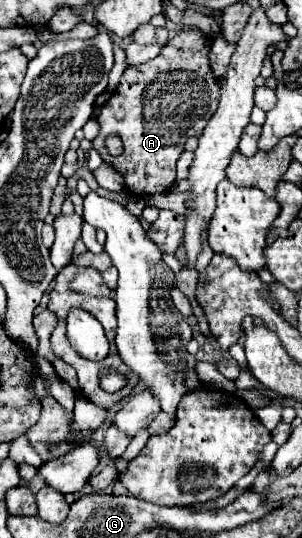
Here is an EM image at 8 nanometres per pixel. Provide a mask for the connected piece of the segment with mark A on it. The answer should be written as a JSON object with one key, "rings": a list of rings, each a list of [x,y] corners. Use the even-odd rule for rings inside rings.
{"rings":[[[199,29],[179,31],[161,53],[135,67],[127,67],[121,75],[119,87],[97,113],[101,125],[99,135],[93,139],[93,147],[101,159],[119,171],[125,179],[125,187],[135,197],[147,197],[155,193],[167,193],[175,185],[175,163],[183,153],[183,145],[189,137],[201,137],[207,121],[219,105],[219,81],[209,65],[209,51],[213,39]],[[109,133],[119,133],[125,145],[123,155],[111,157],[105,149]]]}

